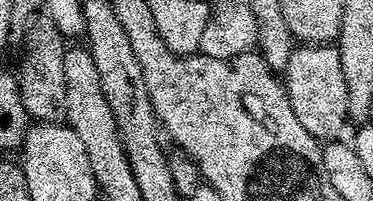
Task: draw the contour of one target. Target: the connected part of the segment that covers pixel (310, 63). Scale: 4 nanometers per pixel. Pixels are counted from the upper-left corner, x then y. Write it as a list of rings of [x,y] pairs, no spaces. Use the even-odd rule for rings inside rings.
[[[303,44],[292,50],[291,60],[285,71],[287,95],[297,112],[305,132],[320,142],[338,142],[349,127],[349,84],[345,80],[338,49],[331,44]]]

